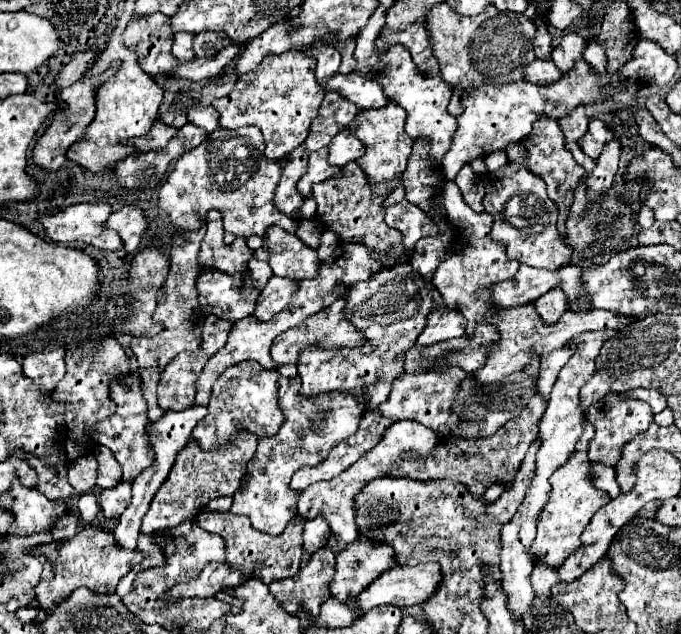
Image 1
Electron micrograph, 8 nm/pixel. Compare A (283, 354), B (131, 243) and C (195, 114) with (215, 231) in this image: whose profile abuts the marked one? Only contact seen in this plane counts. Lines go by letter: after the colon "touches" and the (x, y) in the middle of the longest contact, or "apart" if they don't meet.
A: apart
B: apart
C: apart

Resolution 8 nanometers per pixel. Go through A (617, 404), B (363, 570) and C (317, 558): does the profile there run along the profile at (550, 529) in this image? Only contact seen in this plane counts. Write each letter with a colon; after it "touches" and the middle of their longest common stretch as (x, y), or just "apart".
A: touches (592, 440)
B: apart
C: apart

